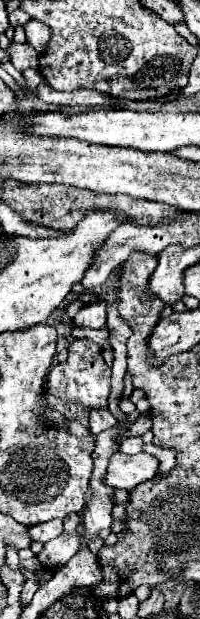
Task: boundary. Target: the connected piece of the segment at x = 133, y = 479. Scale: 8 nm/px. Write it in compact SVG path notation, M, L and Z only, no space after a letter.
M118 451L112 455L112 461L108 465L106 485L132 491L138 483L152 479L156 475L158 465L160 461L144 451L140 455L124 455Z

